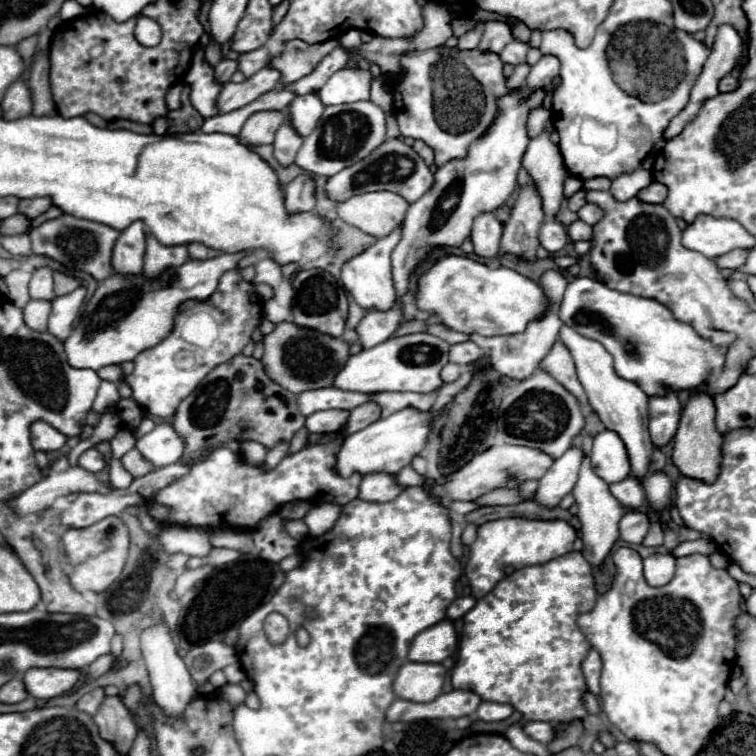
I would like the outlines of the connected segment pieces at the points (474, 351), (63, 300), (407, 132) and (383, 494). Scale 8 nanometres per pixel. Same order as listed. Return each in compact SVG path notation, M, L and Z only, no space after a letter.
M472 341L452 345L452 349L450 349L450 361L456 365L472 365L480 357L482 357L482 349Z
M76 287L74 291L54 299L54 307L48 319L48 331L52 335L58 335L58 339L62 341L70 335L72 321L76 319L78 309L84 303L84 297L86 297L86 287Z
M440 45L434 49L406 53L402 55L400 63L402 73L386 79L386 85L394 95L394 115L398 119L400 133L404 137L426 141L434 149L438 167L450 159L462 159L462 155L466 155L466 147L478 135L482 135L482 131L486 131L486 127L490 125L490 119L494 119L494 99L498 95L504 95L506 91L512 91L504 83L502 61L498 53L492 51Z
M368 473L360 483L360 499L366 501L392 501L402 493L402 485L396 483L392 473Z

